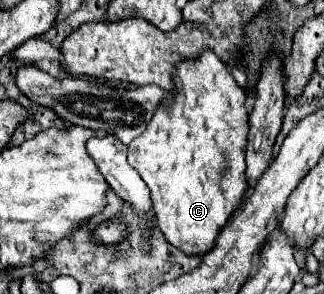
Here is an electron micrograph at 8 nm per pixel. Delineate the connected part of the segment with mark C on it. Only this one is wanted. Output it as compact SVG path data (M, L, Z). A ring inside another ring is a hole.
M204 49L198 59L186 59L174 67L172 99L160 105L144 133L132 139L128 145L128 163L150 189L156 225L166 241L188 255L202 255L214 247L216 235L240 207L248 187L244 177L244 151L248 137L248 111L244 107L246 93L212 49Z

